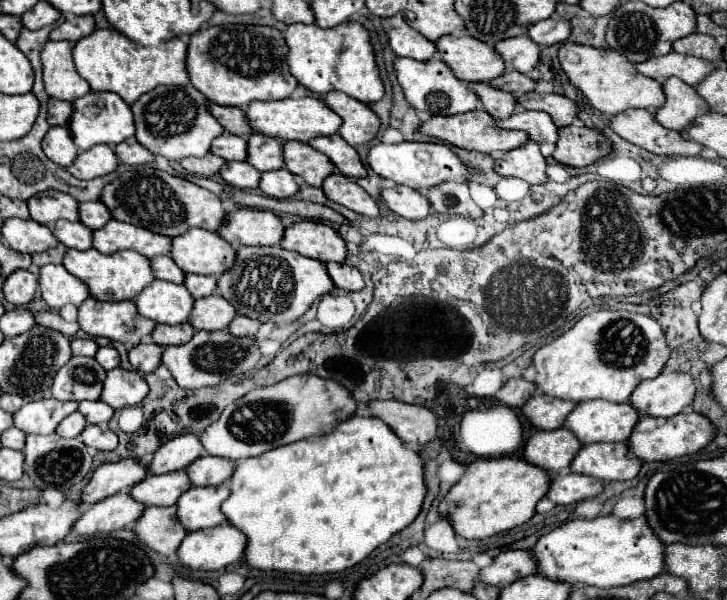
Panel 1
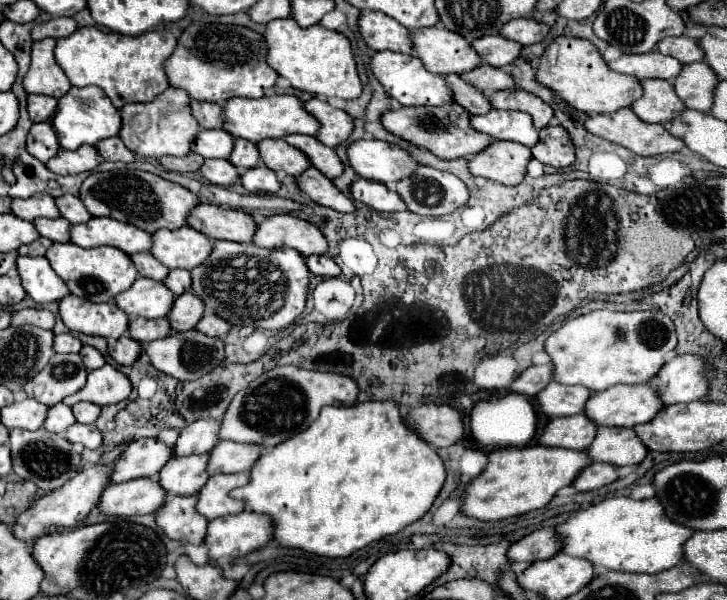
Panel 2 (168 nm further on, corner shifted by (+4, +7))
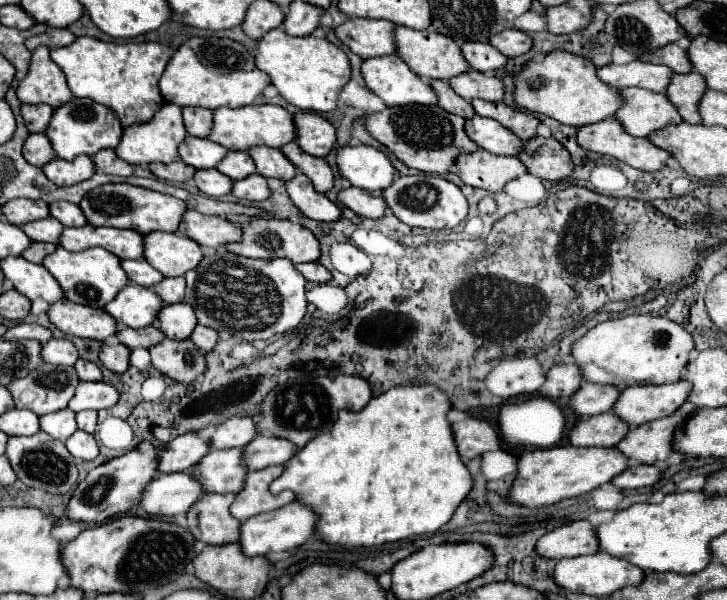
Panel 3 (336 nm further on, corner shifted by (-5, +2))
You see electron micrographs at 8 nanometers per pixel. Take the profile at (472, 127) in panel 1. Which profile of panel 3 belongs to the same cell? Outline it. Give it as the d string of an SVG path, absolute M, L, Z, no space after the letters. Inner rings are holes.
M438 105L386 107L384 111L366 115L364 127L406 167L428 175L444 175L460 153L476 151L476 145L472 145L472 141L464 137L464 119L440 109Z

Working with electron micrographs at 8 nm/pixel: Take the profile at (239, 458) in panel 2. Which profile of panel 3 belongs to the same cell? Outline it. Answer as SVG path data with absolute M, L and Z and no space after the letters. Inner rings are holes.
M258 435L244 447L244 461L250 471L256 471L270 465L284 465L294 453L296 447L290 441L272 435Z

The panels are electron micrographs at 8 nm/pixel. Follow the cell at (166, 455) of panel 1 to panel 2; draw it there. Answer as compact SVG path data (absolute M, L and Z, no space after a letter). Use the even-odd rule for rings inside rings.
M195 420L179 432L179 438L173 446L173 456L191 456L207 454L217 444L219 420Z

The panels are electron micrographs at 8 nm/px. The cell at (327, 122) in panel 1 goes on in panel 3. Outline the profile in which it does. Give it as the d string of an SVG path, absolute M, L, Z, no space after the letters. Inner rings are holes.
M246 105L238 109L220 107L214 111L210 141L224 145L230 151L248 151L254 145L266 145L280 149L292 141L292 115L278 105Z

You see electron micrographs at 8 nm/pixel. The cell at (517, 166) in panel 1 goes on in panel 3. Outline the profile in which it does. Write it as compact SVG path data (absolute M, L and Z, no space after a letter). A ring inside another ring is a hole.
M484 149L462 153L456 157L454 167L464 185L486 191L500 191L508 181L526 173L516 157L492 157L492 153L484 153Z

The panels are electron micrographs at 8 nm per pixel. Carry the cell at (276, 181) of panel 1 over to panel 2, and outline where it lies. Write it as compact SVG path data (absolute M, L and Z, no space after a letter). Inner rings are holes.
M255 166L241 172L241 184L253 194L277 194L281 188L277 174L267 166Z

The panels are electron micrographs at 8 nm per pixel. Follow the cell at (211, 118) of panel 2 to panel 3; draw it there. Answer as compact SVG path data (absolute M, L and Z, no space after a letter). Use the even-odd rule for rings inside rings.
M184 107L182 119L188 135L192 137L208 137L212 129L212 111L202 107Z

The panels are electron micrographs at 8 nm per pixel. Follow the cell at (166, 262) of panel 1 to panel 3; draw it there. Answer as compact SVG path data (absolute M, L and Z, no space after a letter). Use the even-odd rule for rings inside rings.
M144 259L122 261L120 265L126 271L130 283L136 283L136 285L152 287L152 285L156 285L156 283L160 283L164 279L164 275L158 273L156 269L152 269L152 265L148 265L148 261L144 261Z

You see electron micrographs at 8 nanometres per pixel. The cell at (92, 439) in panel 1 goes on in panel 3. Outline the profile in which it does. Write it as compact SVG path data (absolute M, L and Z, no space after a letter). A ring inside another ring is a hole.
M76 431L72 437L68 437L66 449L68 449L74 457L84 459L84 461L90 461L90 459L96 459L96 457L98 457L98 443L96 443L94 435L90 435L90 433Z

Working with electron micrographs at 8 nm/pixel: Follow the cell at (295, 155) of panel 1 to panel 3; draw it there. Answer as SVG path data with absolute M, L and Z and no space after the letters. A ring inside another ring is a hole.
M252 147L248 149L256 165L256 173L262 177L276 177L282 181L290 181L296 173L296 167L280 153L280 149L272 147Z

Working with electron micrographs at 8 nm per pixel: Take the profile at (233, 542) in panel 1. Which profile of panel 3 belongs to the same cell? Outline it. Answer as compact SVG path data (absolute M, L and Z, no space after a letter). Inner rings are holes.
M294 501L290 505L284 505L276 511L268 511L268 513L260 513L254 515L252 519L246 519L240 527L240 545L242 551L248 557L256 557L256 555L268 555L272 551L290 551L296 549L300 545L304 545L314 533L316 533L316 513L312 507Z

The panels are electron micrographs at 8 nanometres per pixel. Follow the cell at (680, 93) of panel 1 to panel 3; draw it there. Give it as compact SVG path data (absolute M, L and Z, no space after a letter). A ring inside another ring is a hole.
M620 89L622 105L614 113L626 133L634 137L648 137L648 133L666 125L680 123L676 107L662 93L648 93L646 89Z

